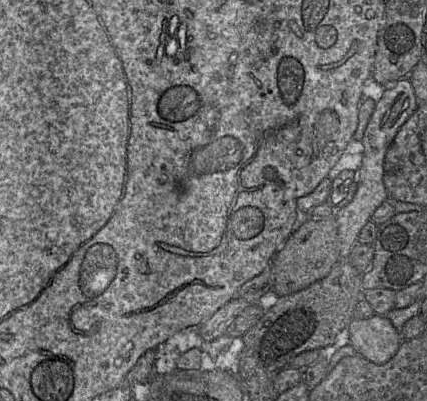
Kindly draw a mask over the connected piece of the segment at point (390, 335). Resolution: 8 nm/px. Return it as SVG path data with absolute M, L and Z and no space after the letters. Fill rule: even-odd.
M385 315L367 319L353 319L348 325L349 345L357 355L382 365L391 360L399 350L403 337Z

